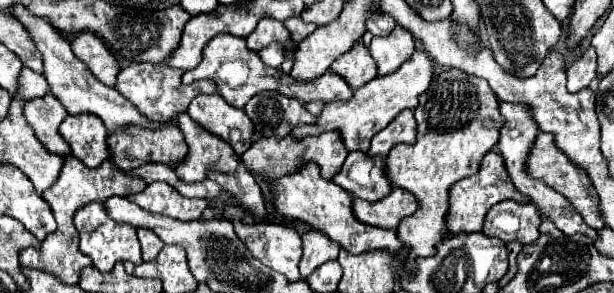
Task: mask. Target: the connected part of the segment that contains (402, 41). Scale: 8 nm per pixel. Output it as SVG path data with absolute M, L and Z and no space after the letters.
M400 25L388 37L374 37L370 53L378 65L378 75L390 75L412 55L414 37Z

